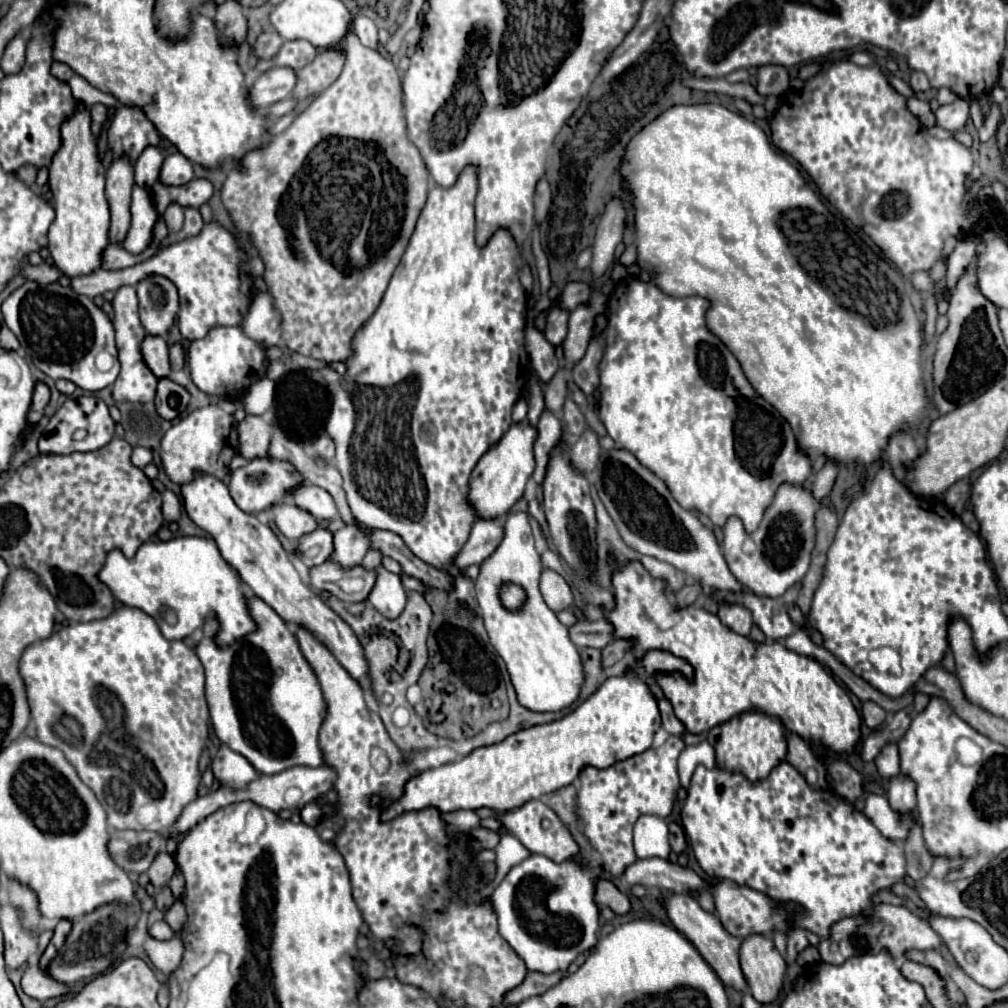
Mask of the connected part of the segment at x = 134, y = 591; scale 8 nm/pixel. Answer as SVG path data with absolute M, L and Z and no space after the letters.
M180 536L168 542L144 542L130 560L120 550L112 550L98 574L116 600L124 606L140 608L158 622L162 636L182 640L202 628L204 620L214 614L220 622L216 642L228 646L256 628L246 606L244 586L236 572L220 556L212 538Z

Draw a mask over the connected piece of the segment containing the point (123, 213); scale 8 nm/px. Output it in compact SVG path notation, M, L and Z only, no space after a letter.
M128 158L112 162L106 172L106 200L110 206L110 242L122 244L130 230L130 192L134 186L134 166Z

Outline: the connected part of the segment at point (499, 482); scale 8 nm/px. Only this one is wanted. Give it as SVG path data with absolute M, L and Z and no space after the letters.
M528 422L512 424L504 438L476 464L468 484L468 504L474 508L476 518L502 518L524 496L526 482L534 472L534 440L536 428Z

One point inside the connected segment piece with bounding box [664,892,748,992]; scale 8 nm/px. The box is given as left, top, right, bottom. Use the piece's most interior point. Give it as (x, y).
(720, 949)

